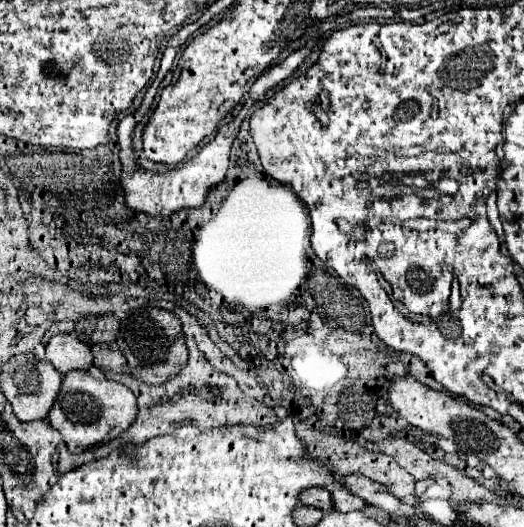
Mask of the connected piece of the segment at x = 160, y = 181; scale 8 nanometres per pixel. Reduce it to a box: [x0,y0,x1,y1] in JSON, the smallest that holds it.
[118,46,236,218]

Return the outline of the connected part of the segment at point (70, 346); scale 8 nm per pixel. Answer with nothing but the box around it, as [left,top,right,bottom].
[46,334,94,374]

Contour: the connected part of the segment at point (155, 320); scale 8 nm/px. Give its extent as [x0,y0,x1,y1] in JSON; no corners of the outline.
[118,306,188,384]

